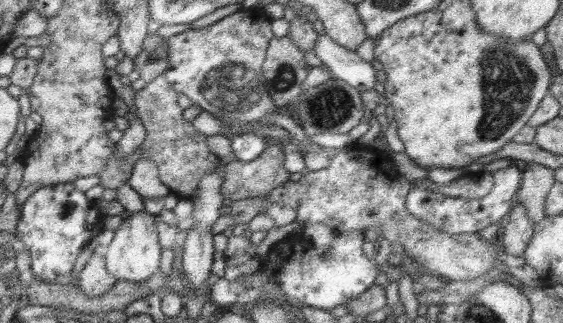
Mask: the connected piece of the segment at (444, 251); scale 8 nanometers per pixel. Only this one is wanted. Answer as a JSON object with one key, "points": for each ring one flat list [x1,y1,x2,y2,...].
{"points":[[350,145,332,156,326,168,306,170,298,181,288,180,274,187,267,194,268,202,265,202,264,197,232,201,227,213,210,225,210,232,213,236,224,234,230,226,250,223,268,205,279,204,295,210,295,222,302,226,321,223,336,234,342,231,382,232,382,236,390,242,402,244,407,255,416,263,446,280,478,280,484,274,501,274,504,279,511,279,518,284,515,279,505,275,504,270,494,272,494,264,506,265,498,240,484,241,478,233,447,234,414,218,406,206,407,194,412,186,412,181,398,173,388,150,377,149,372,145]]}

